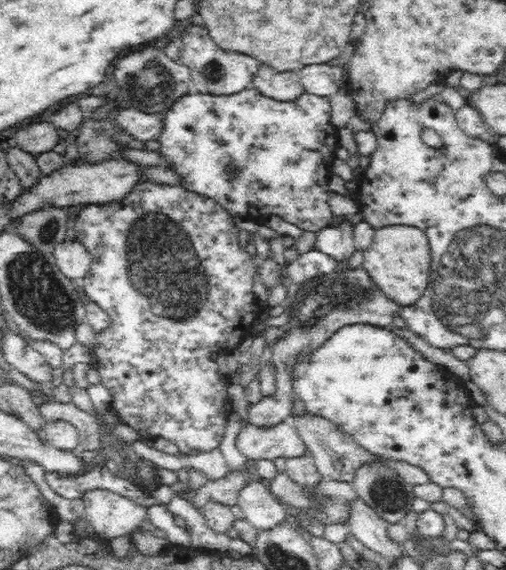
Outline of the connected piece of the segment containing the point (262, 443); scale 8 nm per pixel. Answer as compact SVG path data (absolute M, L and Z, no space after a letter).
M239 418L235 448L251 466L258 460L274 462L303 456L305 447L294 423L288 420L271 426L257 426L245 418Z

